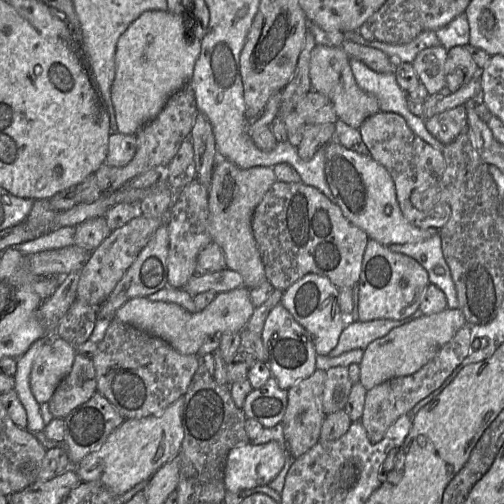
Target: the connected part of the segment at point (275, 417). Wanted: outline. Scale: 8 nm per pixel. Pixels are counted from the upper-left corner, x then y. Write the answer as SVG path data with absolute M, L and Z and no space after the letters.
M272 376L266 383L247 395L243 412L247 418L260 422L264 428L271 428L282 422L288 403L288 389L279 387Z

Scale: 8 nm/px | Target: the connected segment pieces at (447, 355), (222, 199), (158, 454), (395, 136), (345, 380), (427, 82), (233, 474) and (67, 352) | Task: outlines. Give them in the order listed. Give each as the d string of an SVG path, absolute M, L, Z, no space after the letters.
M466 324L417 372L407 376L389 379L369 389L366 392L364 410L360 422L365 428L370 442L379 442L391 424L400 416L409 414L419 401L438 389L469 354L471 351L470 343L470 326Z
M223 156L212 172L208 204L210 235L212 241L222 248L227 268L238 272L248 289L268 281L253 234L252 219L256 207L276 181L272 168L256 166L242 169Z
M184 395L159 414L124 420L100 449L88 454L74 467L81 482L97 481L112 492L123 495L142 481L149 480L181 449L184 438L183 405Z
M379 111L368 117L358 128L370 156L383 165L393 179L396 197L404 218L421 229L441 229L450 217L450 206L441 201L428 211L420 211L411 202L411 194L422 187L439 184L445 160L440 150L418 137L407 125L404 118L393 112Z
M336 366L326 371L322 398L323 410L326 415L344 409L352 386L347 367Z
M442 45L423 49L412 62L420 82L433 95L446 86L444 66L447 59L446 48Z
M274 440L260 445L249 441L232 448L225 465L226 490L238 492L267 485L281 472L287 452L285 442Z
M55 337L37 352L30 373L30 389L39 404L48 403L59 383L70 372L76 348Z

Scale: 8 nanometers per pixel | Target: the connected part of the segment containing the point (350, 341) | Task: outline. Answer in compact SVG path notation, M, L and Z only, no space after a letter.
M375 319L367 322L351 321L340 334L337 345L328 356L336 357L353 349L364 350L372 341L388 334L403 323L403 320Z

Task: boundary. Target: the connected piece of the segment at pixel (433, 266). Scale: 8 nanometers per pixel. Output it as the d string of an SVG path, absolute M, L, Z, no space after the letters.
M440 232L421 242L393 244L387 247L393 252L416 260L428 272L429 282L444 292L447 308L458 308L454 282L442 253Z

